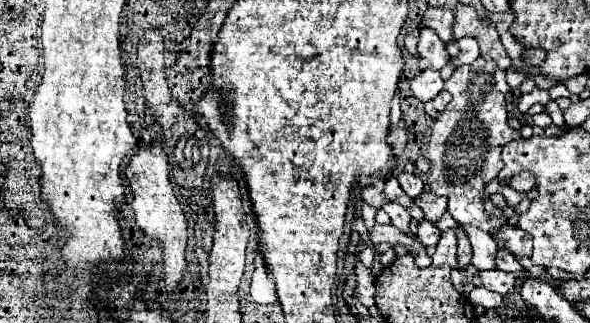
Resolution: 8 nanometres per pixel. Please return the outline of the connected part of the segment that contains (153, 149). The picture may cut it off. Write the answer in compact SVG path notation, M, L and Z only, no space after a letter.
M153 140L151 146L139 148L139 152L131 158L129 166L125 168L127 182L133 192L133 212L135 222L145 236L159 242L163 254L163 270L165 270L165 288L177 290L179 282L183 280L183 272L187 268L185 262L185 246L187 246L187 220L183 216L181 204L175 198L173 186L169 177L168 158L159 140Z

